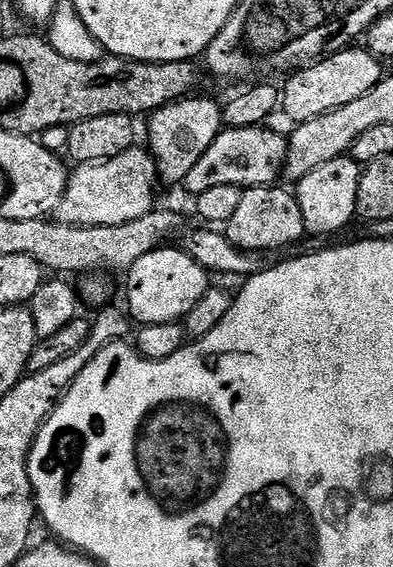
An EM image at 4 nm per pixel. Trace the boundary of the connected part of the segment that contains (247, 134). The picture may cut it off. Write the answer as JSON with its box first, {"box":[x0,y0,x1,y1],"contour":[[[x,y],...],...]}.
{"box":[184,126,287,197],"contour":[[[269,126],[249,127],[248,129],[236,129],[226,127],[208,145],[204,157],[192,165],[192,173],[188,173],[184,184],[185,190],[191,191],[191,196],[196,197],[200,193],[208,193],[208,189],[217,189],[220,185],[232,185],[233,187],[268,187],[279,182],[286,166],[287,136],[277,135],[269,131]]]}

